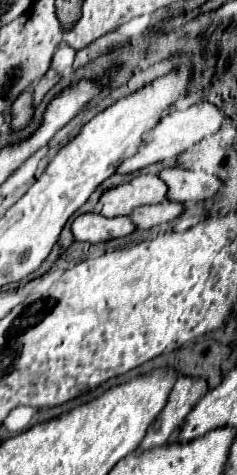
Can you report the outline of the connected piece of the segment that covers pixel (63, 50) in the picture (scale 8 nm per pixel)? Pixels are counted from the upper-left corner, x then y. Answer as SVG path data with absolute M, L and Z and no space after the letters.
M60 44L58 50L56 50L56 54L54 54L54 58L52 58L52 66L50 68L60 74L64 68L70 68L72 66L74 54L76 54L74 48L70 48L68 44Z

